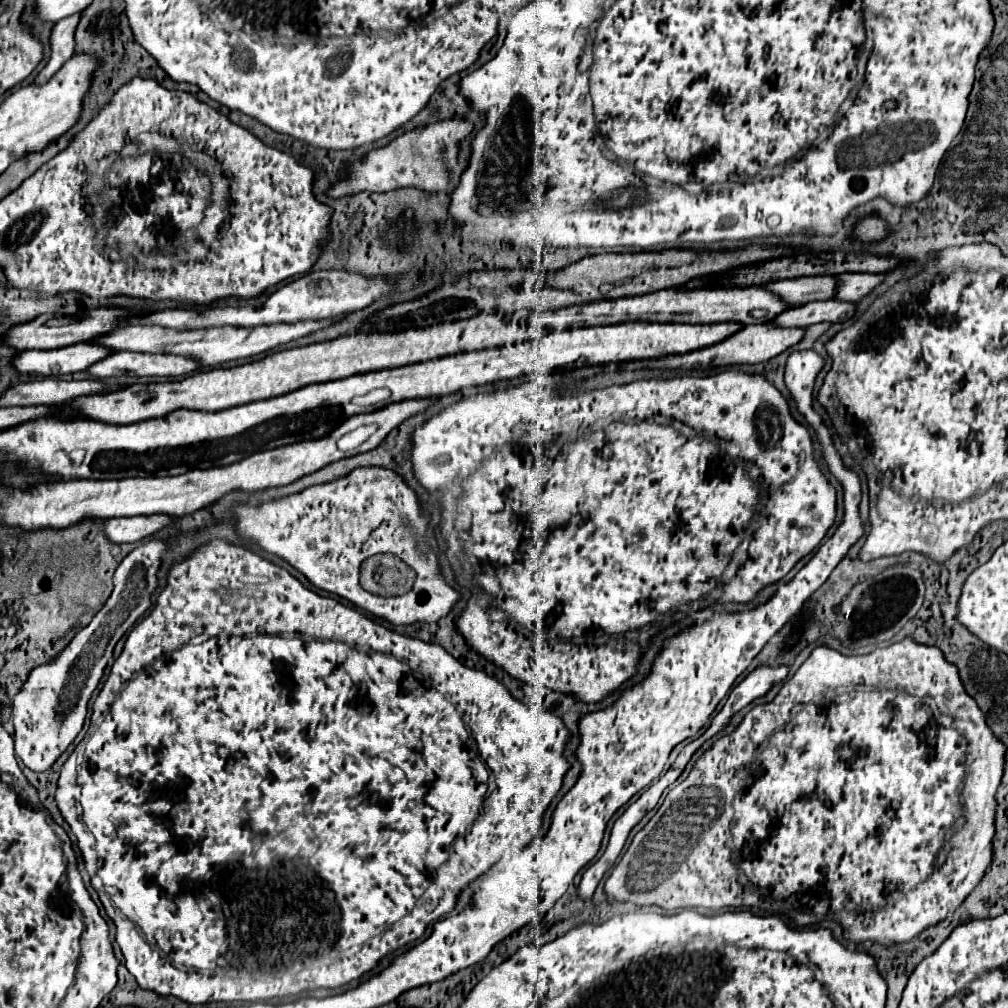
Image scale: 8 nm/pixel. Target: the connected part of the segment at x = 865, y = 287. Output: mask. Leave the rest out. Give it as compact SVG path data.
M847 272L841 276L835 276L835 298L845 302L857 302L863 298L869 290L873 290L883 276L881 274L867 274L867 272Z

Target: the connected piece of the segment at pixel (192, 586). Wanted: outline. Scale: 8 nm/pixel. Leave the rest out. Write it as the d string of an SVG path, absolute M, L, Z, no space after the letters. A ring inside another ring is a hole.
M215 540L215 542L207 544L207 546L203 546L203 548L201 548L199 552L195 552L189 560L175 564L175 566L169 570L167 586L159 592L155 610L151 610L151 614L145 616L145 618L131 630L131 634L129 634L129 638L127 638L127 642L125 642L125 648L123 648L121 656L115 660L115 664L112 665L109 678L107 678L102 690L96 697L92 710L90 728L86 734L88 736L84 737L84 740L76 746L72 753L76 756L77 772L73 772L73 764L75 764L73 758L75 758L75 756L71 756L71 758L65 762L63 770L61 770L59 788L57 788L57 794L55 794L55 800L57 800L57 806L59 806L59 810L61 810L63 818L65 818L65 822L71 826L71 830L73 830L73 834L75 834L75 838L77 838L77 846L79 846L79 850L81 850L81 854L83 854L87 872L95 872L95 870L97 870L96 874L91 874L91 886L97 890L99 900L103 902L103 908L105 908L107 916L109 916L109 918L113 920L113 924L115 924L115 940L117 940L117 944L119 944L121 950L123 950L127 970L135 976L135 980L137 980L137 984L139 984L141 988L153 990L153 992L157 992L157 994L161 994L161 996L173 994L173 996L181 998L181 1000L185 1000L185 1002L189 1002L189 1004L237 1002L237 1000L241 1000L241 1002L259 1002L259 1000L267 1000L267 998L275 998L275 996L299 994L301 990L337 988L337 986L343 986L343 984L347 984L347 982L351 982L351 980L363 976L365 972L369 972L371 968L375 968L377 962L379 962L383 956L387 956L387 954L395 952L397 948L401 948L401 946L405 946L405 944L417 940L417 938L425 932L425 928L429 926L429 922L441 918L443 914L449 914L449 912L453 910L453 906L455 906L457 890L461 890L465 884L469 884L471 880L475 880L475 870L479 870L479 876L481 876L483 872L487 872L487 870L501 858L501 854L503 854L507 848L510 848L511 852L514 849L527 846L527 844L537 836L539 826L541 826L543 812L547 810L547 806L549 806L549 802L553 800L553 796L559 792L559 788L561 788L561 784L563 784L563 776L565 776L565 772L569 770L569 764L567 764L567 760L563 758L563 750L565 750L565 742L567 742L569 732L567 732L565 724L563 724L557 716L553 716L551 712L541 712L541 714L529 712L521 702L517 702L517 700L511 698L511 694L507 692L507 688L505 688L503 684L499 684L495 678L487 676L487 674L481 672L481 670L463 666L463 664L461 664L459 660L455 660L455 658L451 660L451 654L449 654L443 646L439 646L439 644L427 644L427 642L423 642L423 640L408 635L395 634L395 632L383 628L381 624L377 624L369 620L369 618L361 616L357 610L347 608L347 606L339 604L337 600L329 600L327 596L319 596L319 594L307 590L307 588L305 588L297 578L293 578L285 568L275 566L275 564L271 564L271 562L265 560L265 558L259 558L255 552L249 552L247 548L233 546L233 544L227 544L227 542L223 542L223 540ZM171 596L183 596L183 598L187 600L185 608L183 608L183 610L173 610L173 608L169 606L169 598L171 598ZM223 602L231 604L231 606L233 606L233 612L239 612L239 620L241 620L241 616L245 616L245 614L241 614L241 612L245 612L245 610L263 610L265 632L259 632L257 636L251 636L251 638L243 636L243 640L239 640L239 636L229 636L229 638L211 638L211 640L207 640L207 642L201 644L201 646L187 646L187 642L191 640L191 636L193 636L193 632L195 632L197 616L201 614L201 620L205 620L203 616L205 616L207 612L209 612L209 614L217 614L217 608L219 608L219 604L223 604ZM281 634L305 636L305 638L303 638L303 640L301 640L301 638L281 638ZM383 646L391 646L391 652L389 652L389 654L379 652L379 648L383 648ZM463 724L471 730L471 734L473 734L473 738L475 738L475 742L477 742L479 756L481 756L483 762L479 760L479 756L475 756L475 742L471 740L471 734L467 732L467 728L463 728ZM483 764L491 770L491 774L493 774L493 778L495 778L495 784L497 784L497 788L495 788L487 798L485 798L485 792L487 792L487 770L483 768ZM467 826L471 826L467 838L465 838L463 842L455 842L455 838L461 836L461 834L467 830Z

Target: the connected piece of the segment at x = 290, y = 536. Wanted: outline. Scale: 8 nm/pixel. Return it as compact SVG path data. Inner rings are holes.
M355 468L333 482L315 484L259 506L239 502L231 512L235 512L233 520L239 536L249 538L249 542L289 562L319 590L347 598L351 604L395 626L437 622L445 618L461 598L439 570L439 544L429 512L405 480L389 468ZM381 552L395 554L415 568L417 580L411 592L383 598L359 586L361 562Z

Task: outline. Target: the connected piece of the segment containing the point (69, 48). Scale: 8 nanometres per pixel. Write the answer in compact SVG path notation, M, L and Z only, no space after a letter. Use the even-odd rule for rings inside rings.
M75 14L71 18L63 18L61 22L57 22L51 30L51 58L47 62L47 66L35 76L35 84L45 84L69 58L73 58L75 54L75 40L73 40L73 32L77 28L81 14Z

